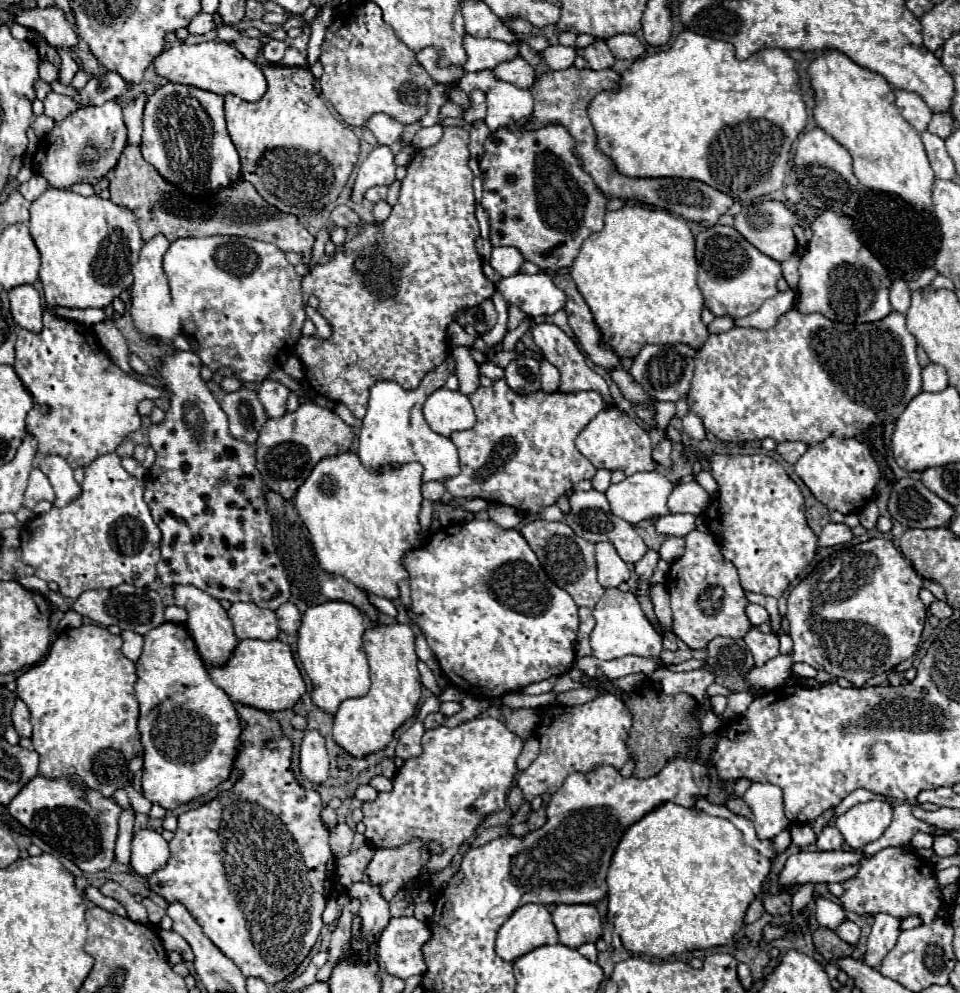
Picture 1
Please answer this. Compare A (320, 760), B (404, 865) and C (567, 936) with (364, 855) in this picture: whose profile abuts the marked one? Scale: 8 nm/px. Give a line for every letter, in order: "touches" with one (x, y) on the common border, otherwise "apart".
A: apart
B: touches (368, 864)
C: apart

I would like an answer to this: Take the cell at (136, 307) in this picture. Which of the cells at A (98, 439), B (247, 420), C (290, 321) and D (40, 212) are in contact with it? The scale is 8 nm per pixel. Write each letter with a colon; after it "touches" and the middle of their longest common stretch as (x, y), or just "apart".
A: apart
B: apart
C: touches (170, 290)
D: touches (135, 264)

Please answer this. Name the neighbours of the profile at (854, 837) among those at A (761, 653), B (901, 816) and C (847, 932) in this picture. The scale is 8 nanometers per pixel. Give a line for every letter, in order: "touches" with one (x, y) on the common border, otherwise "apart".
A: apart
B: touches (881, 835)
C: apart

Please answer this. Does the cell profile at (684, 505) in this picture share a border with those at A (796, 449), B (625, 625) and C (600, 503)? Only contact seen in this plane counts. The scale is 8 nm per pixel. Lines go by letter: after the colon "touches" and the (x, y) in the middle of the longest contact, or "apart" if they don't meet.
A: apart
B: apart
C: apart

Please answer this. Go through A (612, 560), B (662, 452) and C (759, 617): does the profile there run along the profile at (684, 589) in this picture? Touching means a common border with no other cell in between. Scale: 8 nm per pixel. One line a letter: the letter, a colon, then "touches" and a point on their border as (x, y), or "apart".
A: apart
B: apart
C: touches (747, 615)

